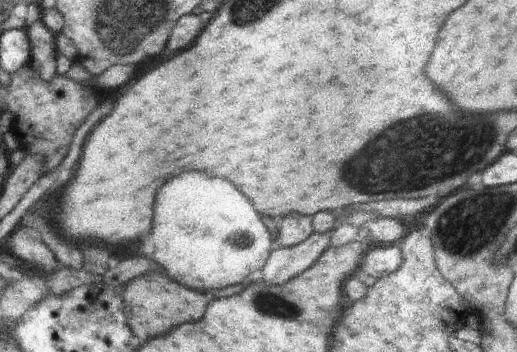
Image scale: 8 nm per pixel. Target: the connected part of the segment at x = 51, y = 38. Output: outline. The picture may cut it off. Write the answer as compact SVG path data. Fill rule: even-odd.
M40 18L27 28L32 45L32 64L38 70L41 79L52 80L56 72L55 35Z

